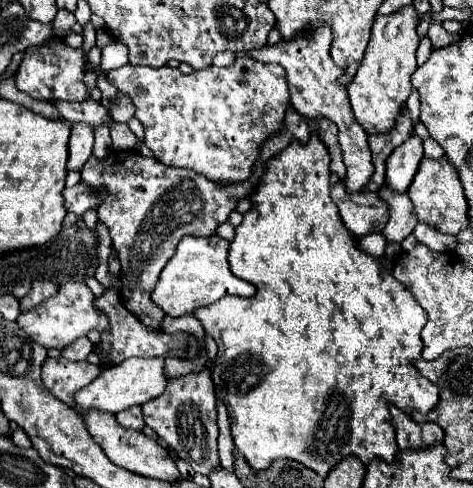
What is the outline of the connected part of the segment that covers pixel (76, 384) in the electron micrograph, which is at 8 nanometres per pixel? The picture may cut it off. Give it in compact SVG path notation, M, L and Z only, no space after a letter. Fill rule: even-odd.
M47 357L43 363L43 373L41 379L45 383L45 387L63 403L67 403L69 407L73 407L73 393L79 391L81 387L89 385L97 375L101 373L101 365L91 365L89 361L69 361L65 357Z

